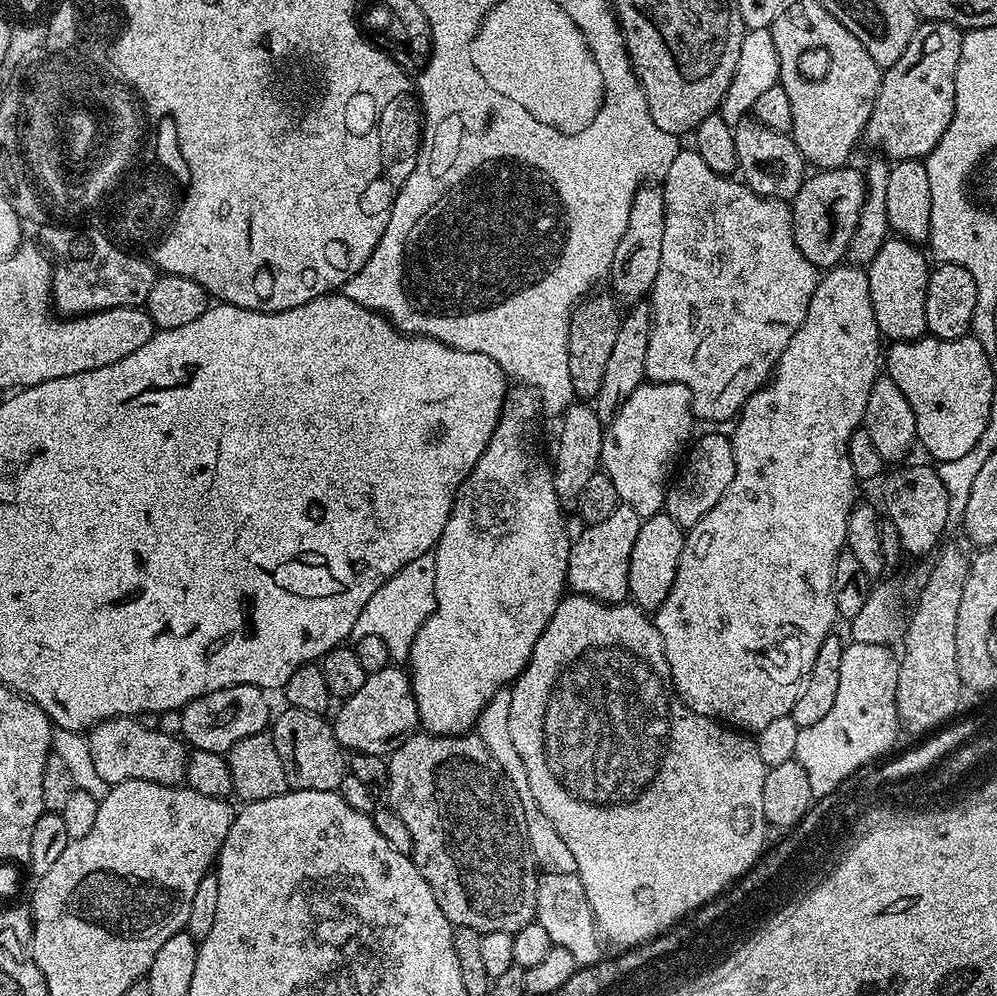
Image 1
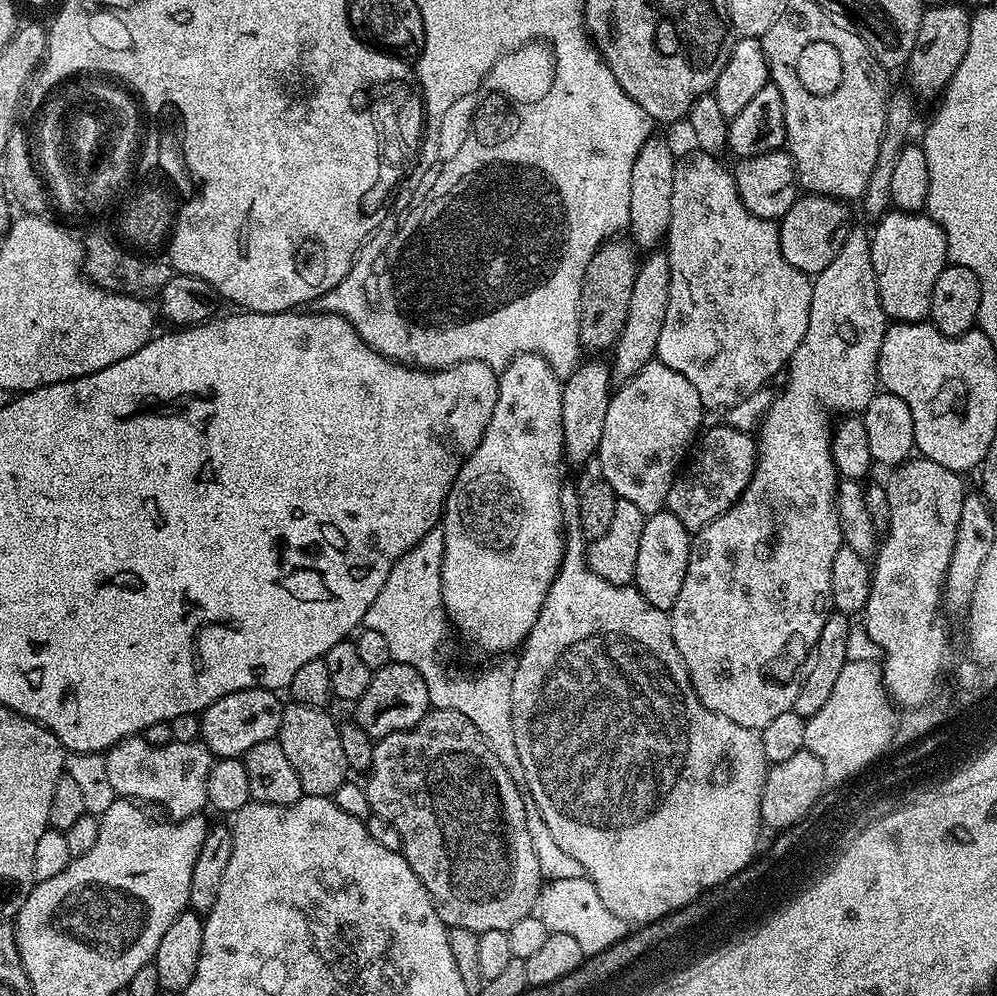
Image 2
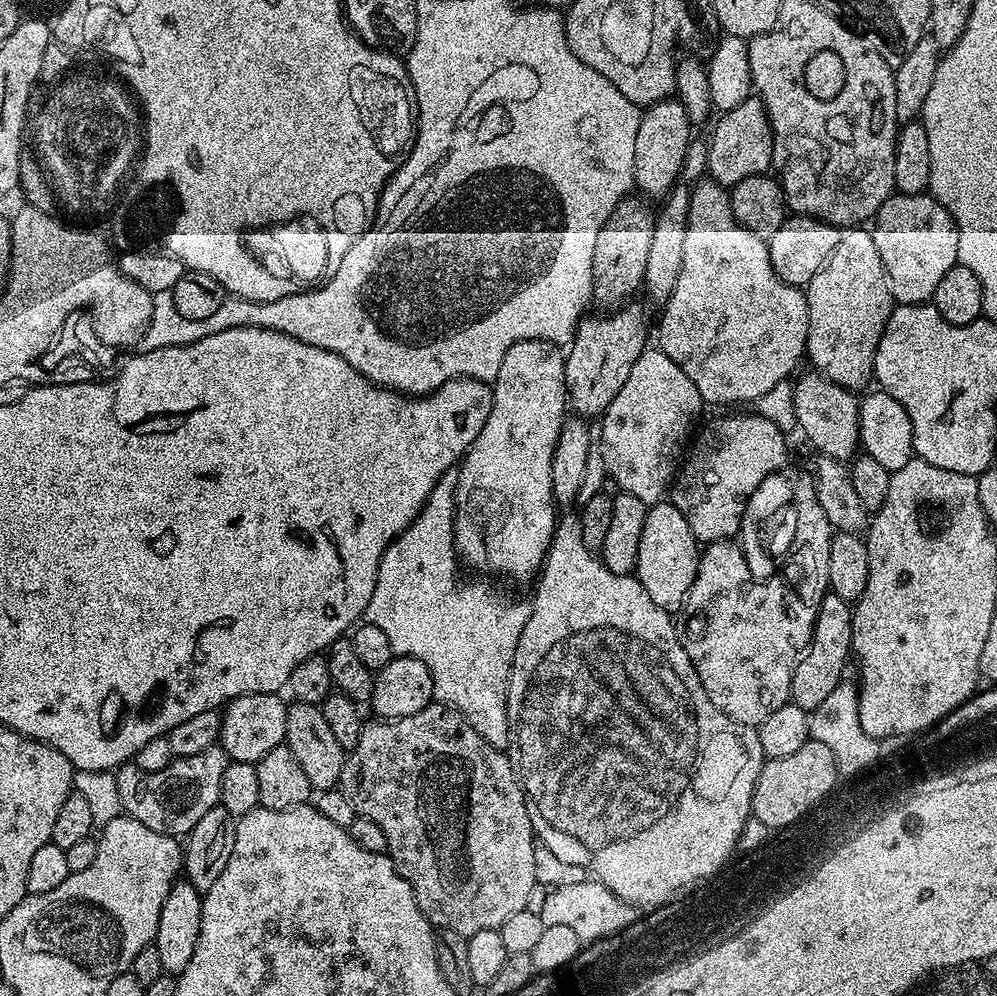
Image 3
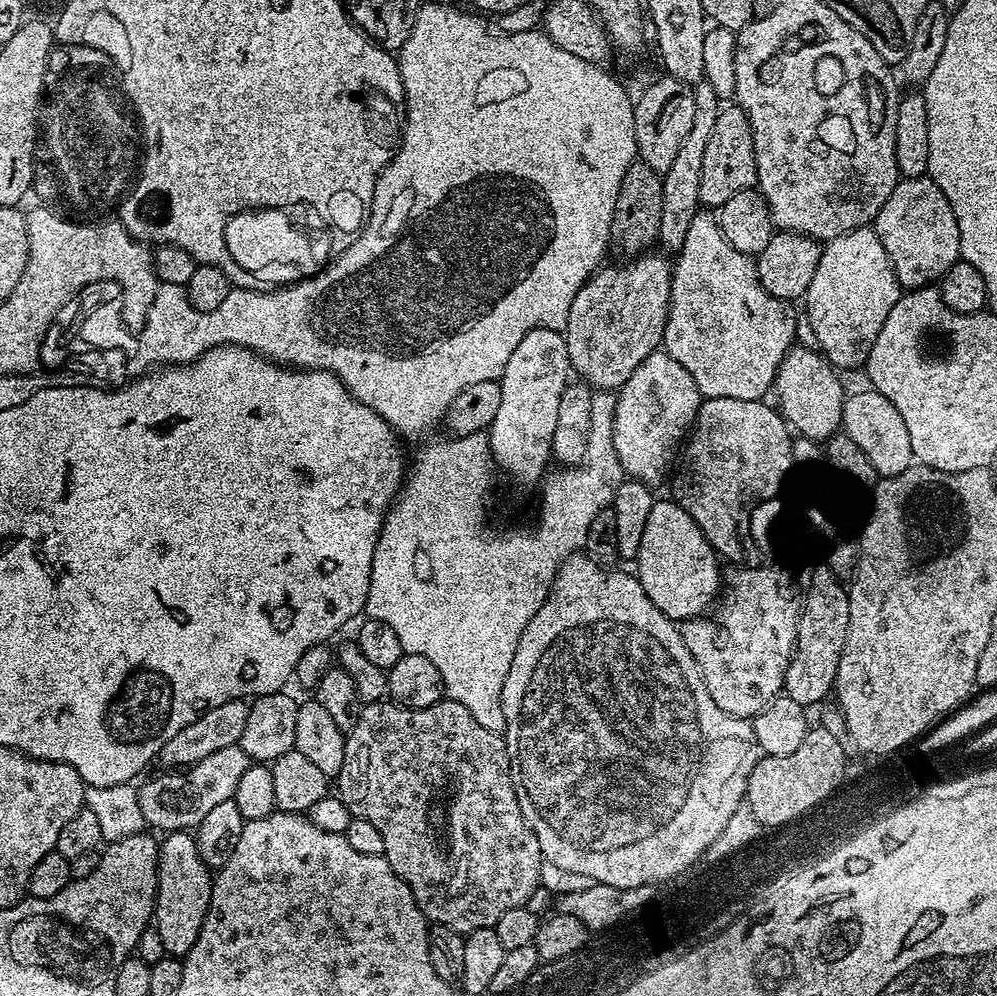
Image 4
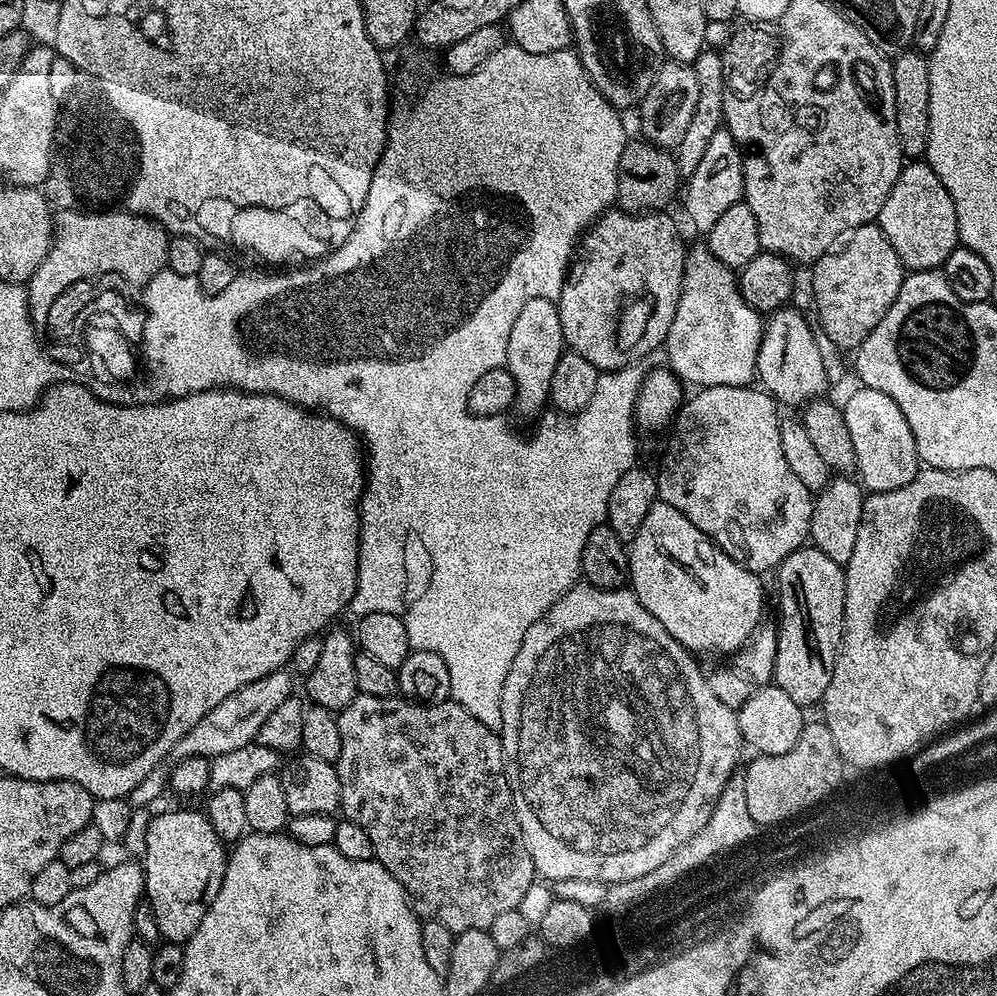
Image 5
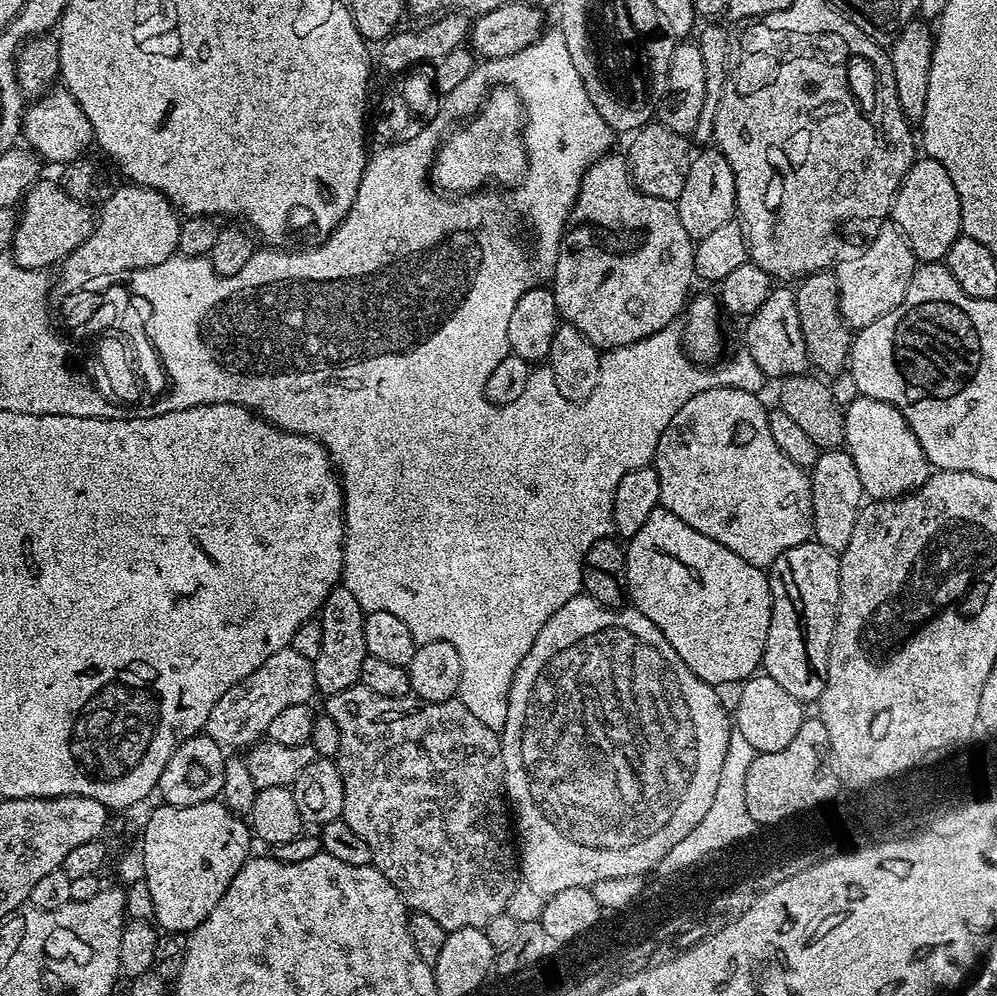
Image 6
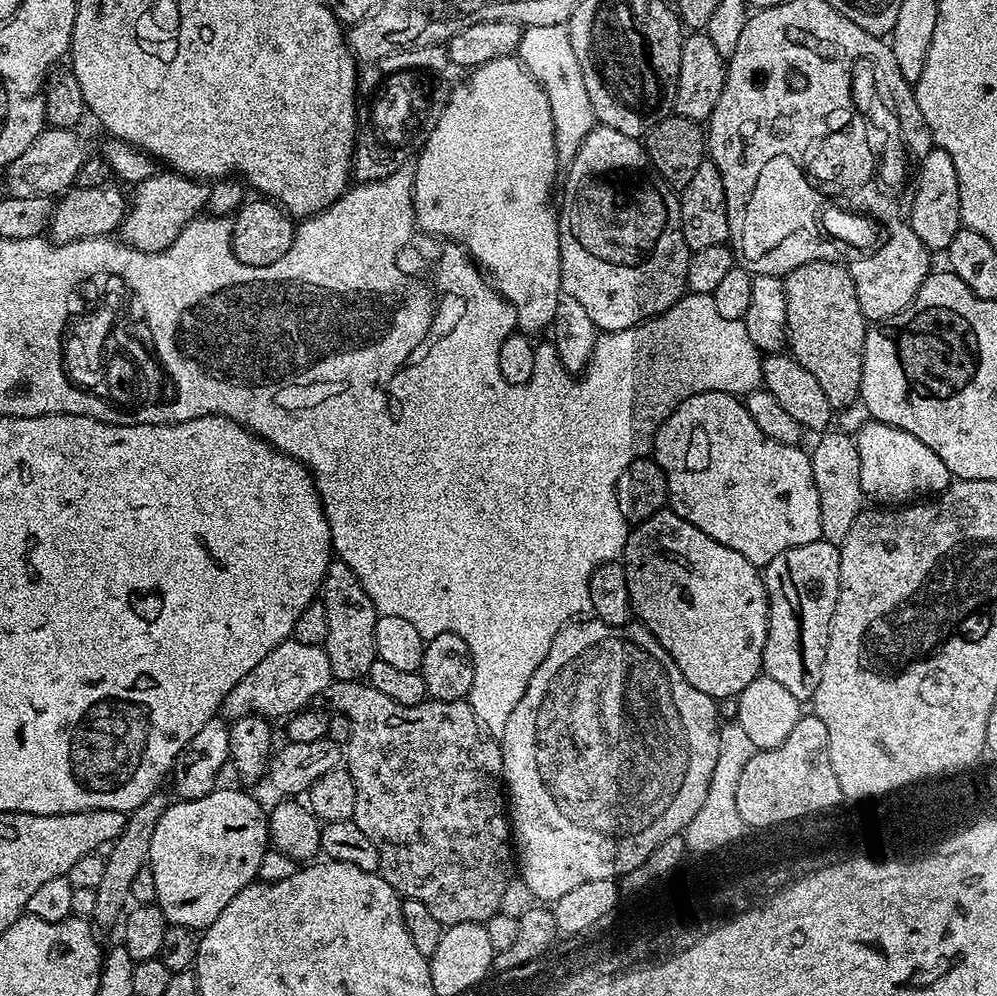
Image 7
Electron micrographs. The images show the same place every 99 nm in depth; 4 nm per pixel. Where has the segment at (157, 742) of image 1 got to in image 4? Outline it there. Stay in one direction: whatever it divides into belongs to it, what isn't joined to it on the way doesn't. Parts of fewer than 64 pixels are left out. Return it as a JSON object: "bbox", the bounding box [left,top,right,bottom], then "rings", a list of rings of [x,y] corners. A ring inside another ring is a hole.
{"bbox":[138,743,254,833],"rings":[[[239,743],[225,746],[214,754],[202,758],[197,764],[189,765],[186,770],[168,770],[165,776],[156,776],[138,788],[138,804],[142,818],[149,829],[161,828],[161,833],[183,832],[195,829],[197,824],[210,814],[210,809],[232,798],[238,790],[242,774],[254,761],[245,754]]]}

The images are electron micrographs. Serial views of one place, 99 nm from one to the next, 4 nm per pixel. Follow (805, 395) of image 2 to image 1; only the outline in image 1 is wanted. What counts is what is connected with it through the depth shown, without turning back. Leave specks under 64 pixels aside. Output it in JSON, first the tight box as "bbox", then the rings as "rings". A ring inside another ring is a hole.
{"bbox":[654,262,882,734],"rings":[[[847,262],[827,269],[817,279],[816,289],[810,298],[810,306],[806,310],[806,318],[794,334],[794,338],[790,338],[790,346],[782,350],[782,358],[777,362],[770,379],[740,409],[738,419],[735,421],[736,429],[730,432],[734,450],[734,482],[730,482],[726,494],[718,498],[714,510],[706,513],[693,528],[687,529],[682,546],[682,558],[678,558],[678,570],[674,574],[674,586],[670,586],[666,602],[662,602],[662,606],[654,613],[656,629],[658,634],[662,634],[662,646],[666,650],[666,662],[670,666],[675,695],[679,696],[690,710],[712,720],[719,720],[721,724],[731,726],[745,734],[759,734],[766,730],[766,726],[770,726],[770,722],[792,715],[794,702],[798,702],[798,694],[804,689],[804,681],[814,666],[814,658],[818,658],[822,642],[826,642],[826,638],[833,635],[832,623],[837,623],[838,620],[832,589],[834,566],[838,554],[845,551],[850,514],[858,503],[856,497],[858,481],[854,474],[854,466],[850,466],[848,447],[850,438],[864,423],[866,402],[870,402],[870,390],[882,372],[880,343],[882,337],[878,322],[874,318],[874,306],[870,302],[867,271],[863,267]]]}

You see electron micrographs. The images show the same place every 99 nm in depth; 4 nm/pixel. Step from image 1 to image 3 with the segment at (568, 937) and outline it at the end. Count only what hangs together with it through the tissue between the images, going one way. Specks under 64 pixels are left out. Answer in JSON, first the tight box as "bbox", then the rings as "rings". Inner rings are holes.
{"bbox":[538,878,638,942],"rings":[[[595,878],[570,886],[558,886],[545,893],[544,901],[538,905],[544,927],[566,926],[569,930],[574,930],[574,934],[578,934],[581,942],[591,942],[620,933],[638,919],[637,905],[618,898],[614,890]]]}

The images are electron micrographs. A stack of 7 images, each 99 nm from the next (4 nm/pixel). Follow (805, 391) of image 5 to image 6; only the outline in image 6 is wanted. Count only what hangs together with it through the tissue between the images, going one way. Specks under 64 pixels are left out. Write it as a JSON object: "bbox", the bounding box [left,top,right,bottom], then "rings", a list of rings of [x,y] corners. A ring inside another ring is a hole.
{"bbox":[743,286,810,378],"rings":[[[776,286],[772,293],[758,306],[753,316],[747,317],[744,328],[743,347],[762,366],[765,377],[787,378],[803,376],[809,371],[810,361],[806,342],[802,338],[802,322],[798,322],[798,306],[796,293],[791,287]]]}

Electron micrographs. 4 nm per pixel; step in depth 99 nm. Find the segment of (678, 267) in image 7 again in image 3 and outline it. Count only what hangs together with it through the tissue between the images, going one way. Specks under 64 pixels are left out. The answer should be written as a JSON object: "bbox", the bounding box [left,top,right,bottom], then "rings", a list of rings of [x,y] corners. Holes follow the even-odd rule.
{"bbox":[564,302,648,418],"rings":[[[628,302],[615,310],[605,311],[605,316],[592,316],[588,314],[576,327],[576,335],[573,336],[570,347],[564,357],[564,381],[568,387],[568,404],[571,411],[581,418],[603,417],[604,411],[614,402],[614,394],[622,390],[626,378],[630,378],[630,370],[634,362],[644,353],[648,340],[648,316],[644,308],[637,302]]]}

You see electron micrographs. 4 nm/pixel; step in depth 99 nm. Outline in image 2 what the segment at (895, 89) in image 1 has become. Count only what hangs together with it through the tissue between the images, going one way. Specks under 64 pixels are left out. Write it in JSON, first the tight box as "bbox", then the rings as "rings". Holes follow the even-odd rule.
{"bbox":[906,4,973,97],"rings":[[[936,4],[933,8],[932,5],[925,7],[922,26],[918,26],[918,42],[906,65],[909,80],[907,83],[917,97],[939,97],[950,78],[954,78],[954,70],[962,66],[962,58],[966,58],[966,50],[970,46],[972,18],[973,13],[967,12],[960,4]]]}

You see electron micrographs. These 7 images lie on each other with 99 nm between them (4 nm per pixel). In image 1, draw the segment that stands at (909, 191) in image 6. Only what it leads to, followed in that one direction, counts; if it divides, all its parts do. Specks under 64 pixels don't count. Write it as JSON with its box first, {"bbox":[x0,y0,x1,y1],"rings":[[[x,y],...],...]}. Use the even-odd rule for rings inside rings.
{"bbox":[867,238,930,341],"rings":[[[889,238],[878,254],[867,265],[870,282],[870,302],[874,306],[874,318],[880,327],[881,337],[889,341],[919,340],[928,332],[926,326],[926,286],[930,271],[929,257],[919,252],[913,241]]]}

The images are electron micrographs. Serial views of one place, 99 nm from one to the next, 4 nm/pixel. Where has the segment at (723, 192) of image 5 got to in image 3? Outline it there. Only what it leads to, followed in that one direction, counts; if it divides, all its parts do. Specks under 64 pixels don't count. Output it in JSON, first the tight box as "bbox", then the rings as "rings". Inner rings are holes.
{"bbox":[707,94,772,189],"rings":[[[751,94],[729,112],[720,116],[708,145],[707,175],[726,189],[742,178],[763,176],[772,168],[772,123],[759,96]]]}

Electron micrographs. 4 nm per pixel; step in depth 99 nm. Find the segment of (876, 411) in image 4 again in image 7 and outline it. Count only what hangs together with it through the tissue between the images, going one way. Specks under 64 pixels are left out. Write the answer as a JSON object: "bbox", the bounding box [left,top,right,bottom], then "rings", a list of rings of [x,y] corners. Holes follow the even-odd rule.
{"bbox":[854,419,953,506],"rings":[[[873,419],[867,423],[861,426],[860,433],[855,433],[854,439],[858,446],[858,470],[862,473],[860,485],[869,501],[880,506],[904,506],[917,498],[948,489],[953,474],[946,470],[946,462],[942,462],[930,446],[918,442],[918,438],[906,430]]]}

